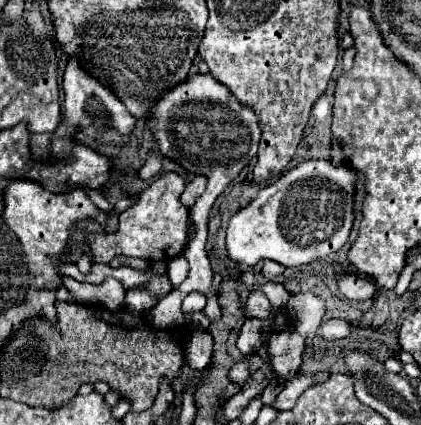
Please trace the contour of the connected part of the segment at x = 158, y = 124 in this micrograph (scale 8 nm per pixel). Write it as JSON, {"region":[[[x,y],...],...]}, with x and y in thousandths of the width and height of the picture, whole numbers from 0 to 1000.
{"region":[[[463,174],[435,188],[425,207],[406,207],[387,235],[349,268],[354,306],[368,325],[373,353],[382,367],[420,381],[430,395],[439,395],[449,409],[482,409],[492,419],[492,442],[477,456],[477,466],[454,489],[454,513],[463,522],[463,555],[444,574],[444,612],[449,612],[449,649],[444,659],[397,696],[368,715],[359,729],[359,753],[368,772],[416,772],[430,767],[430,711],[449,687],[487,687],[496,696],[496,640],[501,621],[487,593],[492,569],[492,508],[525,452],[553,428],[572,400],[591,386],[596,372],[610,367],[615,329],[620,329],[620,301],[615,278],[596,254],[582,254],[568,245],[568,268],[544,268],[544,231],[549,216],[511,188],[501,174]]]}

